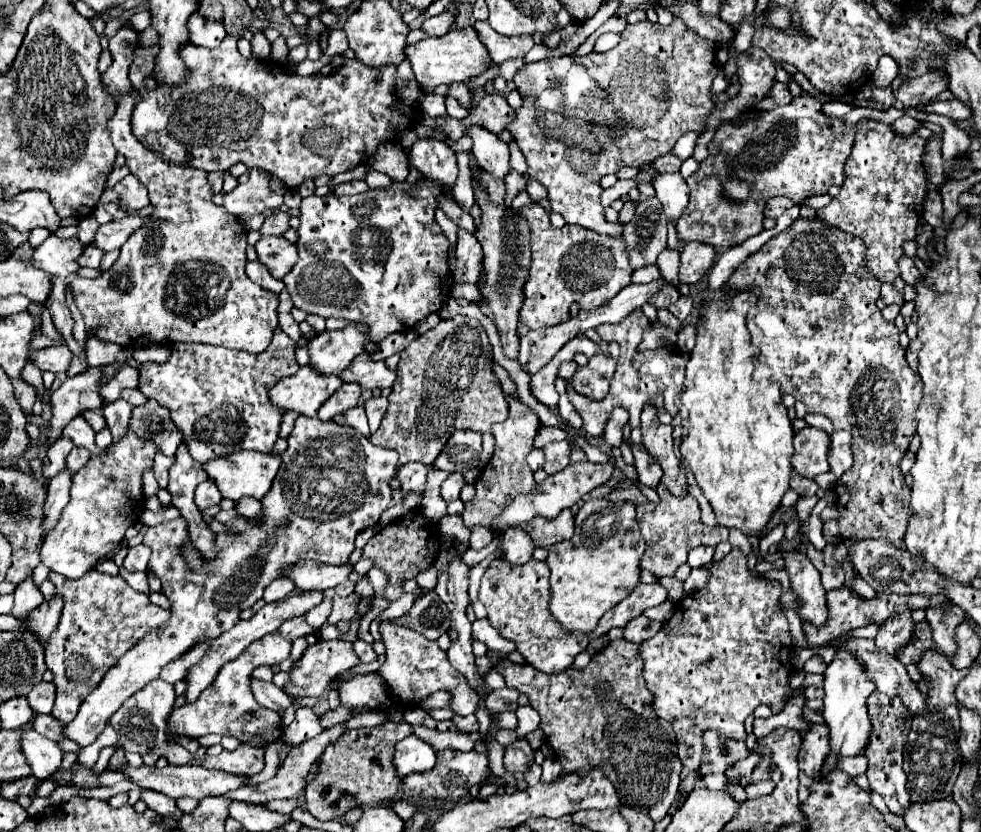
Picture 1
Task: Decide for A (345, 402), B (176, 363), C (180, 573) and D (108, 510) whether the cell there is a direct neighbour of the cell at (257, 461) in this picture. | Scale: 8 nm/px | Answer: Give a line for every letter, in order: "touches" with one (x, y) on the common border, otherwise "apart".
A: apart
B: touches (223, 455)
C: touches (274, 479)
D: apart

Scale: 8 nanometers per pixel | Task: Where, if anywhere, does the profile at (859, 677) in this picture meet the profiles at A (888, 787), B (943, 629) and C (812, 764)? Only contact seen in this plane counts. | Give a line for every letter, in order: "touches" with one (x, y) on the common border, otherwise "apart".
A: touches (869, 719)
B: apart
C: touches (828, 747)

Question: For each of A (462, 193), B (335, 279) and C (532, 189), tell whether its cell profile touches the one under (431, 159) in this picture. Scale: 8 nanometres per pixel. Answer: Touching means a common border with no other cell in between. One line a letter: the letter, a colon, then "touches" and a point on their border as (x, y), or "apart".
A: touches (458, 170)
B: touches (436, 181)
C: apart

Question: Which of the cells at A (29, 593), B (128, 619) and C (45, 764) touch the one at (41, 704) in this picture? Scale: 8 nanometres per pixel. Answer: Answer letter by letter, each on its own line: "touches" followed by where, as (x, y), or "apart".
A: apart
B: touches (54, 696)
C: apart

